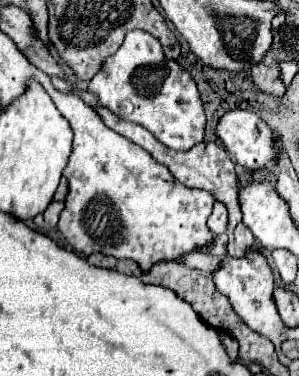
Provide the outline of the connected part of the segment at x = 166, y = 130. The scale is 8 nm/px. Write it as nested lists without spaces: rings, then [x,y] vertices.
[[[135,29],[135,31],[127,33],[119,51],[113,57],[109,57],[103,63],[101,71],[91,79],[89,91],[99,95],[99,101],[103,107],[107,107],[109,111],[113,111],[117,117],[121,117],[123,120],[137,123],[137,125],[149,129],[169,149],[189,151],[195,143],[203,141],[205,113],[203,113],[203,103],[201,103],[195,81],[179,63],[175,63],[173,59],[167,59],[161,43],[157,43],[157,39],[145,31]]]

